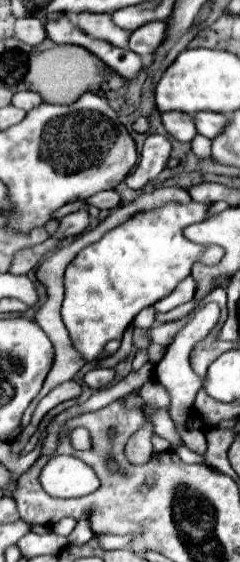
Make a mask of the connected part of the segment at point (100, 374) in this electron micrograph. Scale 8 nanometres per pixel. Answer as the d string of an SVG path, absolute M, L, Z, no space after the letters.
M94 368L94 370L90 370L90 372L84 376L84 382L86 382L90 388L100 390L100 388L108 386L108 384L114 380L114 376L116 376L114 368Z

